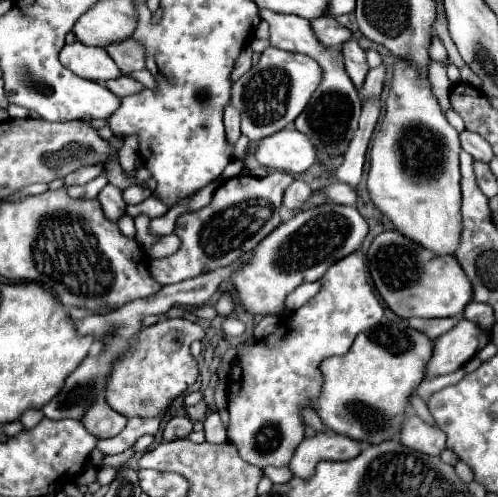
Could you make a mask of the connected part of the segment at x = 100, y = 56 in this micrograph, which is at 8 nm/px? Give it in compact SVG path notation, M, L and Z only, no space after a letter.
M80 41L64 45L64 49L60 51L60 61L70 71L88 81L108 81L118 79L122 75L114 59L102 47L88 47Z

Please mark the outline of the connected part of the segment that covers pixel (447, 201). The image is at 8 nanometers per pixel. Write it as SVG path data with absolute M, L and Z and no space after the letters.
M398 59L392 71L392 87L386 97L384 121L372 141L370 149L370 173L368 191L374 205L394 223L394 227L414 239L416 243L428 247L436 255L454 255L458 247L458 235L462 229L460 217L460 167L458 167L460 141L458 131L446 121L438 99L430 89L426 73L420 73L408 59Z

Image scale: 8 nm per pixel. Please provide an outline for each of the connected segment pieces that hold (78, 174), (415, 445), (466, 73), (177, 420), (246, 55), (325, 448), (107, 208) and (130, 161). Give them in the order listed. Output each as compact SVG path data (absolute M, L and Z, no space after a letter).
M98 165L82 167L82 169L78 169L78 171L74 171L74 173L70 173L70 175L64 177L64 187L70 187L70 185L84 185L84 183L96 179L102 171L104 171L104 169L98 167Z
M416 415L406 419L406 423L402 427L400 441L402 441L404 447L408 447L412 451L418 451L418 453L424 453L424 455L430 455L430 457L440 457L442 451L446 449L444 431L424 423Z
M467 65L460 69L461 82L479 88L482 84L481 79Z
M187 416L173 417L165 426L163 439L172 441L186 438L193 431L193 423Z
M244 47L242 55L238 57L238 63L236 63L234 71L232 71L232 81L238 81L250 69L250 65L252 65L252 49Z
M318 433L310 439L304 439L294 459L290 461L290 471L298 479L310 479L314 475L314 467L320 461L350 461L360 453L360 443L342 437L338 433Z
M110 183L98 193L98 201L100 201L106 217L112 219L112 221L118 221L118 217L124 215L124 211L126 211L126 203L122 199L122 191L118 187L110 185Z
M136 135L124 138L123 146L119 150L119 162L125 172L135 169L135 163L139 155L138 138Z

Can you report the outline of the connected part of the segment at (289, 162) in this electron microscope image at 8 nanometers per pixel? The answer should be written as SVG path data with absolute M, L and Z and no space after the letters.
M286 127L262 139L254 151L260 165L286 173L304 173L318 159L314 143L294 127Z

